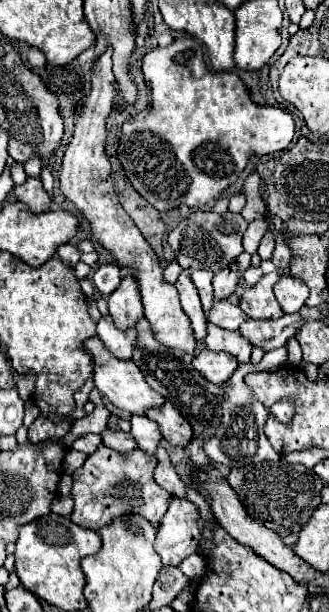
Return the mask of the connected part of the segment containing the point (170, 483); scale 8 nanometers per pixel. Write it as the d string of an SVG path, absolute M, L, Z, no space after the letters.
M157 448L157 468L155 468L155 482L165 488L171 496L177 496L177 498L185 498L185 484L179 480L173 464L169 462L169 454L165 452L165 448Z

